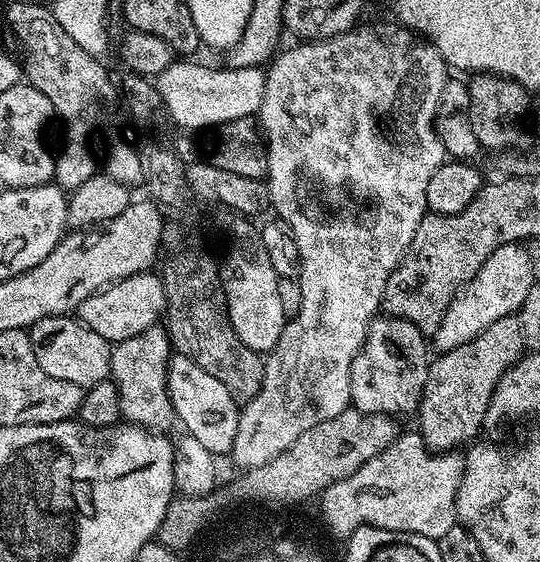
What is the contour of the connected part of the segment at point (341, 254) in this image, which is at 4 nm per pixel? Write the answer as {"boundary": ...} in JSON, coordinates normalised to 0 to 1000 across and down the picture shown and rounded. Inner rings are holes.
{"boundary":[[[720,37],[709,39],[707,44],[672,44],[674,41],[669,41],[617,68],[550,77],[544,87],[522,85],[496,110],[491,123],[491,153],[480,196],[480,228],[487,238],[491,265],[498,272],[498,306],[494,310],[498,363],[504,377],[513,377],[507,381],[519,391],[530,393],[539,404],[539,411],[546,411],[546,432],[554,432],[554,454],[557,456],[554,498],[561,518],[561,539],[554,546],[550,562],[533,573],[531,582],[520,593],[519,614],[500,621],[494,630],[491,660],[498,669],[493,669],[483,698],[459,715],[461,742],[457,735],[443,746],[443,760],[435,774],[439,817],[430,824],[433,829],[485,827],[500,813],[530,799],[550,779],[552,769],[567,762],[569,753],[583,756],[598,753],[606,744],[628,738],[648,719],[646,655],[654,644],[654,633],[667,625],[669,612],[676,609],[676,594],[687,566],[707,548],[720,491],[731,482],[743,459],[750,456],[761,425],[769,425],[769,411],[776,404],[776,397],[791,384],[787,368],[791,326],[798,319],[798,311],[806,311],[809,299],[828,285],[824,258],[815,247],[813,231],[806,221],[817,190],[820,155],[828,142],[824,107],[813,98],[806,82],[785,66],[741,41]],[[506,664],[522,664],[528,669],[530,685],[520,678],[511,678]]]}

